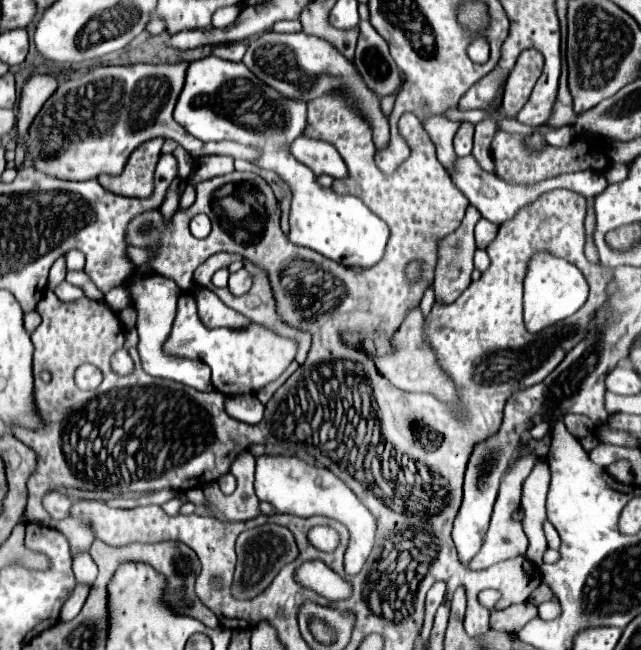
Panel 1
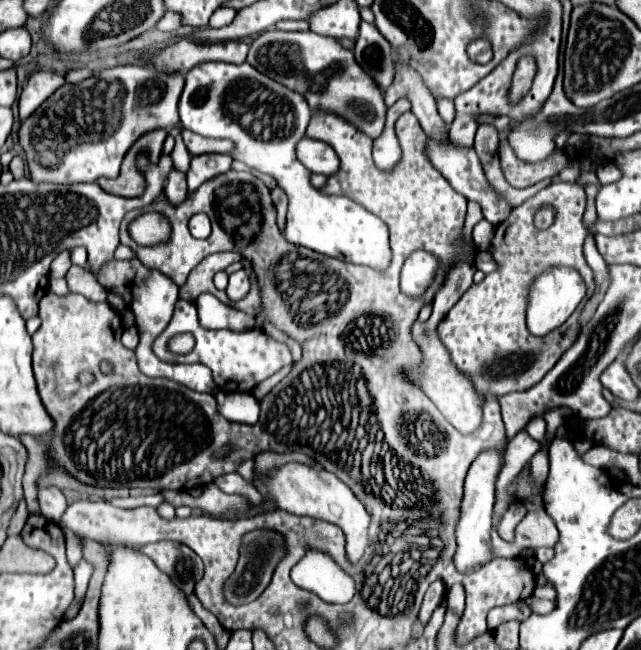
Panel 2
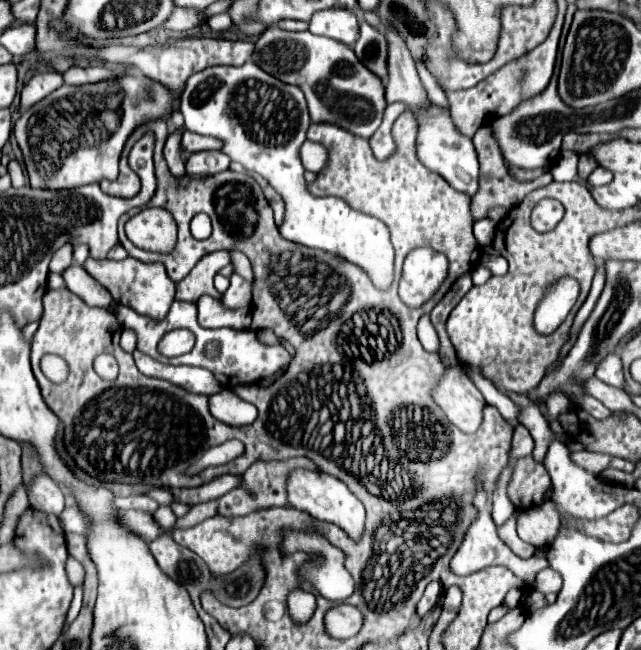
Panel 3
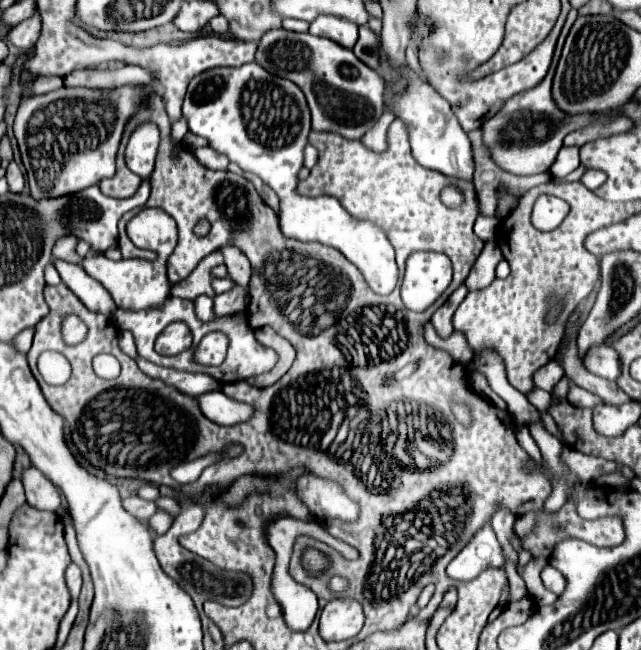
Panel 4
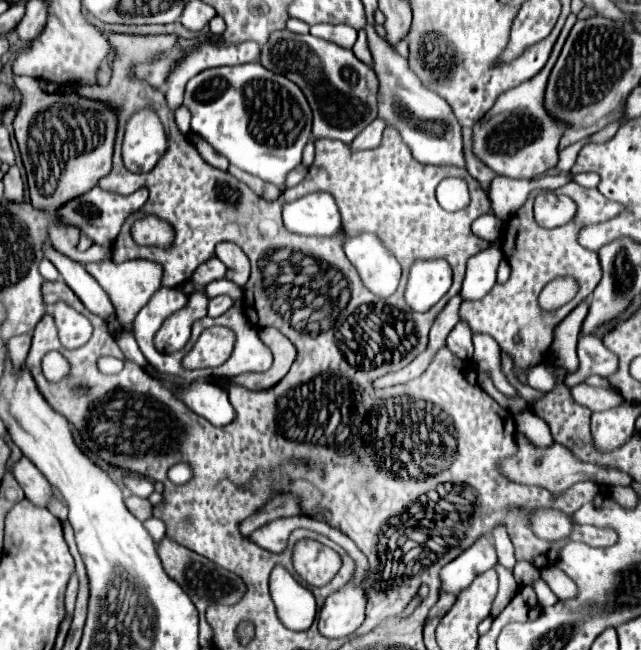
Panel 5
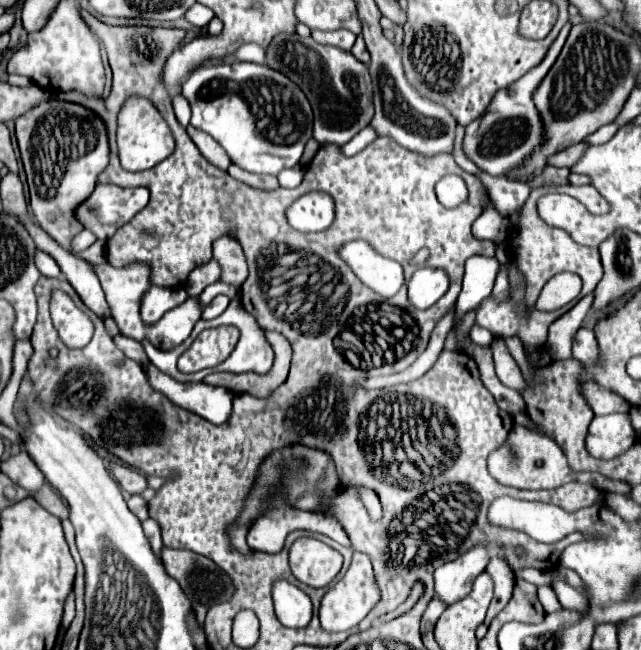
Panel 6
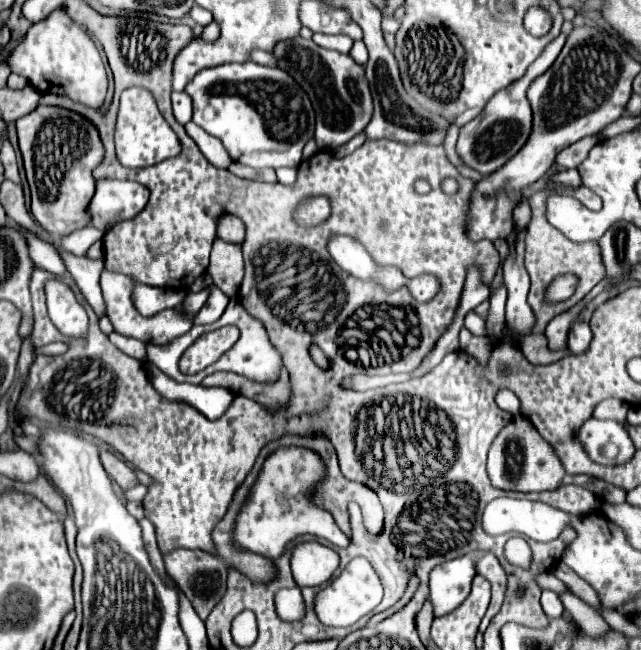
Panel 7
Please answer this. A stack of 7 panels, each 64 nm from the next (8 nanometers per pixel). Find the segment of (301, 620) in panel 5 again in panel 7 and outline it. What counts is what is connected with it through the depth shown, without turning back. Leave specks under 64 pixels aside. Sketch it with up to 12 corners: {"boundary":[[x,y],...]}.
{"boundary":[[300,588],[280,590],[275,606],[282,620],[300,620],[304,600]]}

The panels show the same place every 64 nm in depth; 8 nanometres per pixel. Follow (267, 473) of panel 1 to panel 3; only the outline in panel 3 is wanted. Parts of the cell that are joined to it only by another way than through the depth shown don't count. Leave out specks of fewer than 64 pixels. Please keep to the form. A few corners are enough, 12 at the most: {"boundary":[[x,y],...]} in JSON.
{"boundary":[[294,470],[288,506],[360,540],[364,506],[334,476]]}

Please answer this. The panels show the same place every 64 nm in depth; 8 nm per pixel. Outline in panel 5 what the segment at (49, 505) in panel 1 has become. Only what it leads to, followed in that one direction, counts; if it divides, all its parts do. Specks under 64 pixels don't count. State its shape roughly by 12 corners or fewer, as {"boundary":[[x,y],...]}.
{"boundary":[[26,456],[10,468],[28,500],[46,506],[52,488]]}

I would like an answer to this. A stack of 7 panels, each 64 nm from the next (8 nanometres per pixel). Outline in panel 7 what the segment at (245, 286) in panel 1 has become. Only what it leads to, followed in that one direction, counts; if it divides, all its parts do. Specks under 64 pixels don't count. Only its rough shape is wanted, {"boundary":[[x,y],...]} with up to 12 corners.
{"boundary":[[210,284],[208,302],[192,318],[194,324],[216,322],[228,296]]}

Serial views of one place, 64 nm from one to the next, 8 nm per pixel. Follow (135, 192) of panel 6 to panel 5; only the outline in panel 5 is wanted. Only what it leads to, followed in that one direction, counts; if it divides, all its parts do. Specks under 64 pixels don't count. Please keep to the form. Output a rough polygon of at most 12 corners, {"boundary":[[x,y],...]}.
{"boundary":[[92,188],[58,210],[96,244],[110,246],[148,200]]}

